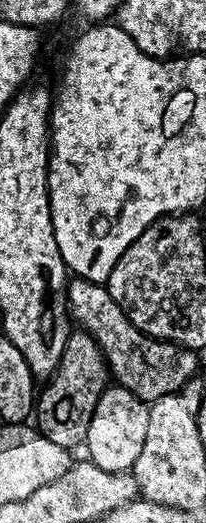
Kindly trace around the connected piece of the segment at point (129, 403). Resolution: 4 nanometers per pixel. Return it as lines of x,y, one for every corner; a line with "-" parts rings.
112,384
103,390
96,401
86,439
90,461
98,468
106,468
106,472
131,471
134,460
138,460
138,452
142,452
142,443
146,440
148,408
149,403
134,396
126,388

